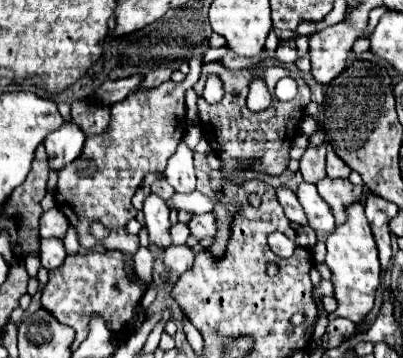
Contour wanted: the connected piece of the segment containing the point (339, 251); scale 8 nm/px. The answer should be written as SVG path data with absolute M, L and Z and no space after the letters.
M360 202L350 204L350 208L346 208L346 224L340 224L334 228L334 232L330 232L330 236L326 238L326 246L326 264L334 274L332 284L338 301L338 307L328 315L328 320L342 317L360 324L362 318L372 310L376 288L380 284L378 248L372 238L370 224L364 216L364 206Z

